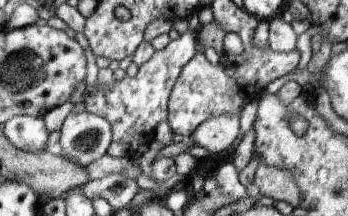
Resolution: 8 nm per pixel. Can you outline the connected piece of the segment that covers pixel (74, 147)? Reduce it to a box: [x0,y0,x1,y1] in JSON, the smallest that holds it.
[58,111,114,167]

